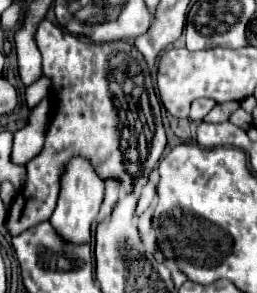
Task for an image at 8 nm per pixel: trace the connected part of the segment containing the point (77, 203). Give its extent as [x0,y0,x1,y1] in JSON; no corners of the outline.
[50,158,104,244]

